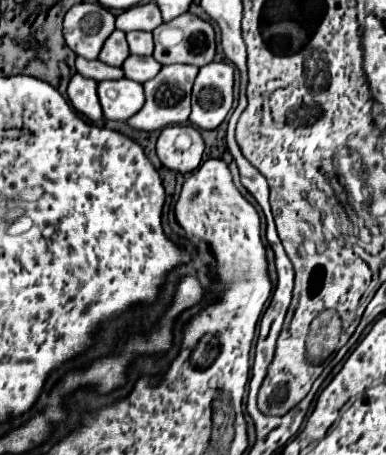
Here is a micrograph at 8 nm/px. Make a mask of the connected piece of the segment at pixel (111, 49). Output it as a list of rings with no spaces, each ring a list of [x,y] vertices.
[[[114,31],[114,33],[106,39],[106,43],[104,43],[98,59],[100,59],[102,63],[120,67],[128,55],[130,55],[130,51],[128,51],[128,43],[126,43],[126,35],[124,35],[122,31]]]

